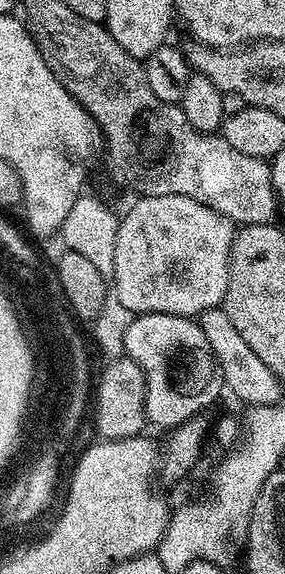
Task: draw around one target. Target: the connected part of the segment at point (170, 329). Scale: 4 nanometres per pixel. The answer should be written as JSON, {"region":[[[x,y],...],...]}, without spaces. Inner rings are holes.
{"region":[[[139,314],[131,317],[128,324],[128,330],[124,332],[124,344],[122,345],[125,357],[131,358],[136,364],[140,364],[140,372],[144,372],[144,408],[146,409],[146,421],[151,427],[166,426],[165,428],[173,428],[187,421],[189,418],[201,415],[202,410],[206,410],[218,398],[218,393],[223,393],[222,373],[218,367],[218,361],[214,358],[212,348],[208,348],[208,336],[204,336],[201,325],[193,317],[181,318],[175,314]]]}

